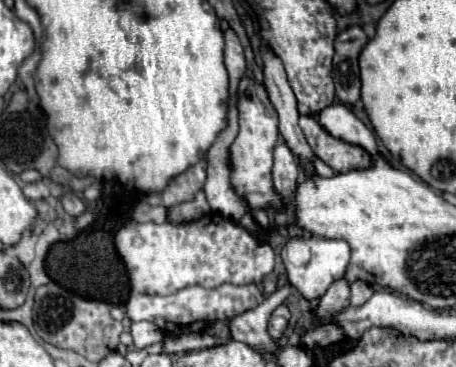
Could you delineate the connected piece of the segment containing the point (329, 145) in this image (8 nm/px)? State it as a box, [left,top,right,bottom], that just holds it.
[305,116,371,172]

